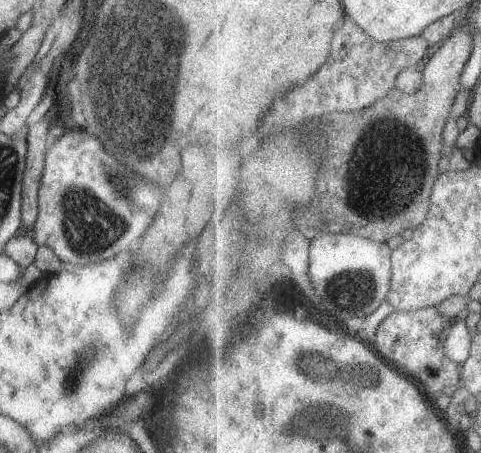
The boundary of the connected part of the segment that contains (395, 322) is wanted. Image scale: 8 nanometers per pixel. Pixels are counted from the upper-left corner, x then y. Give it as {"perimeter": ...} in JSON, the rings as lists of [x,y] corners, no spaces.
{"perimeter":[[[439,306],[422,308],[419,311],[395,311],[381,323],[374,338],[377,340],[379,352],[389,362],[395,362],[404,372],[415,376],[424,384],[429,394],[439,396],[447,388],[463,384],[463,366],[448,355],[446,343],[441,340],[449,324],[453,326],[455,322],[456,319],[445,315]]]}

